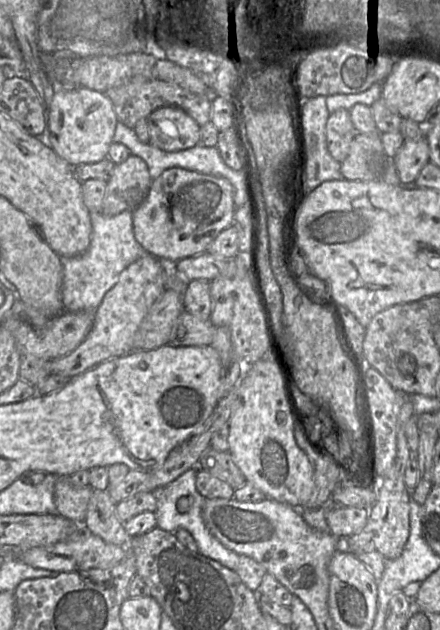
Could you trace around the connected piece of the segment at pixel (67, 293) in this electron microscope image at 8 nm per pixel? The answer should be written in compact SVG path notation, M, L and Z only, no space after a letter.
M133 210L115 216L90 213L92 234L88 249L78 256L61 258L64 311L94 313L104 295L118 282L120 273L131 263L150 255L135 239L132 213Z

